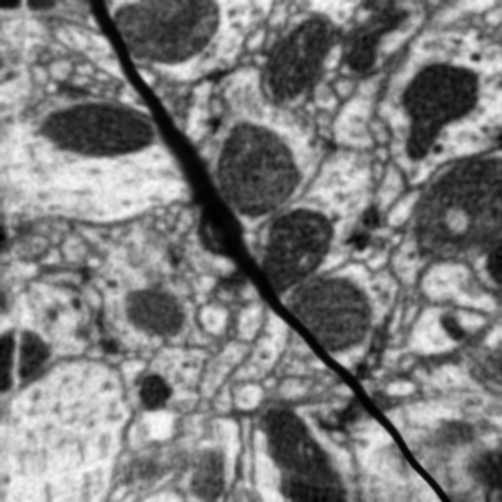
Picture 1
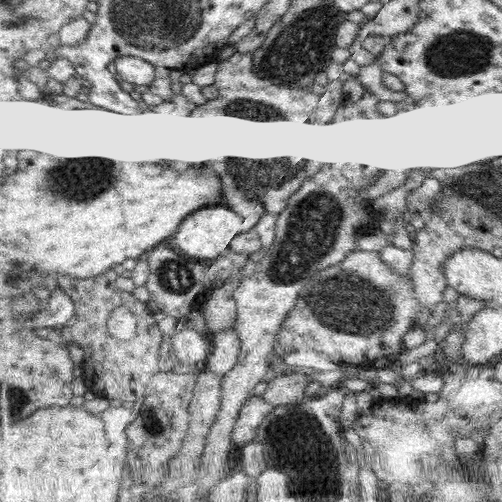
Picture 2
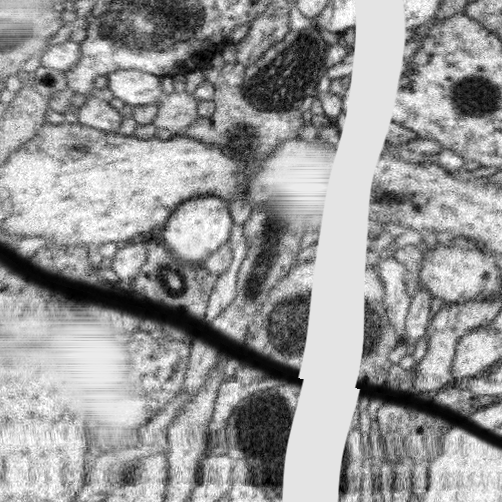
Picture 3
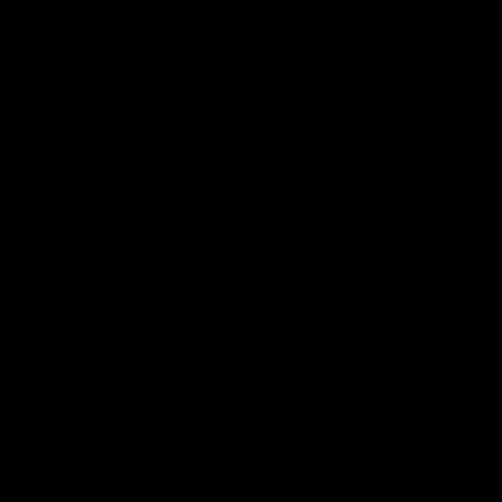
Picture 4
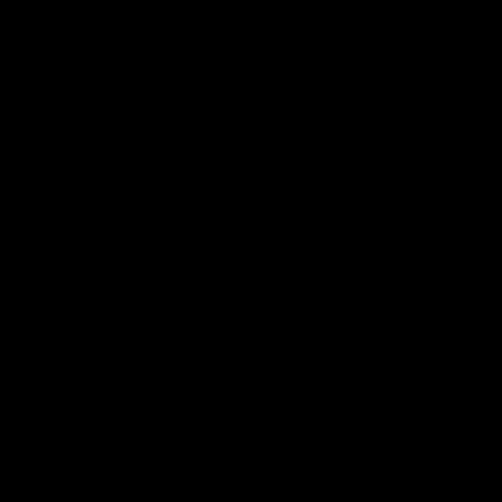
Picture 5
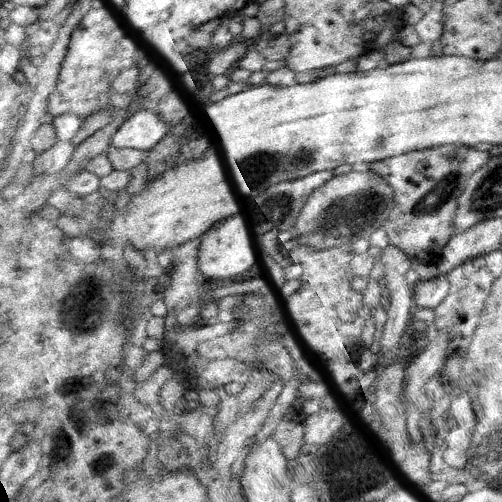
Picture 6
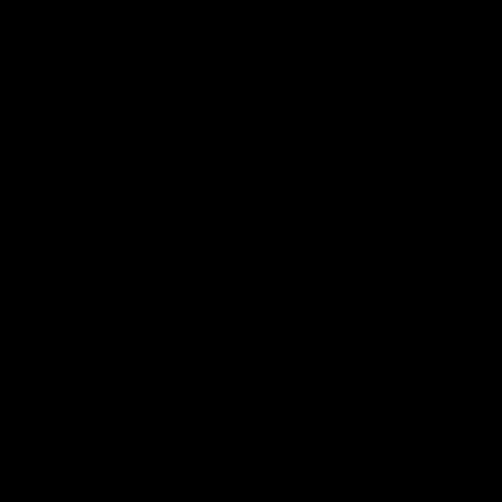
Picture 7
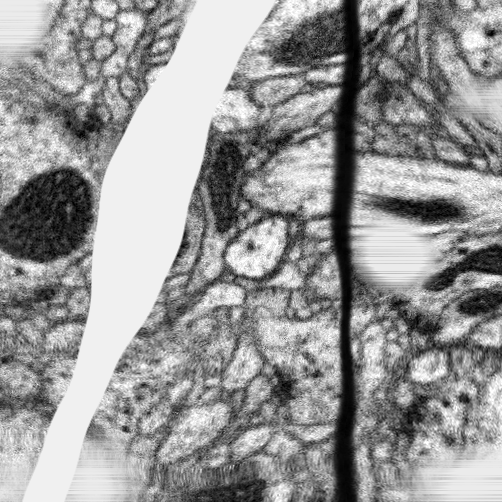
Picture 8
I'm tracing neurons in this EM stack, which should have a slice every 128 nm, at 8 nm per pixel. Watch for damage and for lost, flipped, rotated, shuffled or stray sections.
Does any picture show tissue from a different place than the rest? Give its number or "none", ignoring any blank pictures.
none

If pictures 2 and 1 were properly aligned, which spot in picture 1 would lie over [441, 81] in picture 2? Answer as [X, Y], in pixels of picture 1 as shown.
[425, 124]

